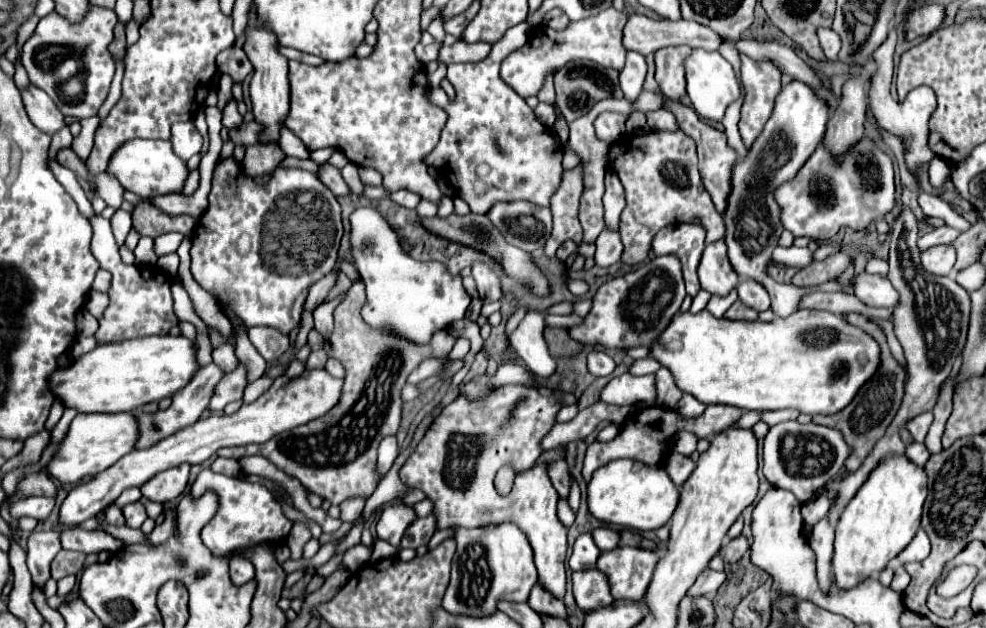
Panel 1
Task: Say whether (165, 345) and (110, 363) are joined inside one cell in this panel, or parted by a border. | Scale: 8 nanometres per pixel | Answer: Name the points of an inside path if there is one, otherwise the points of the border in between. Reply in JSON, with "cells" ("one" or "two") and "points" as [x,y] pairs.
{"cells":"one","points":[[137,352]]}

